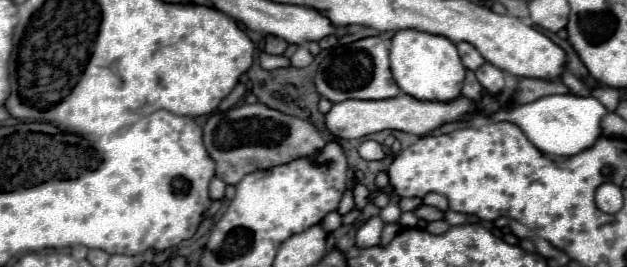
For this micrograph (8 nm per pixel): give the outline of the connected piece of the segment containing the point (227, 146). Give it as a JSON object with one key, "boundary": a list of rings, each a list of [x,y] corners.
{"boundary":[[[242,103],[226,113],[216,111],[210,115],[204,125],[204,145],[210,157],[216,161],[218,179],[226,177],[222,179],[226,185],[238,185],[248,173],[272,169],[294,159],[306,157],[316,163],[326,141],[320,137],[314,125],[304,119],[290,117],[266,107],[264,103]]]}

